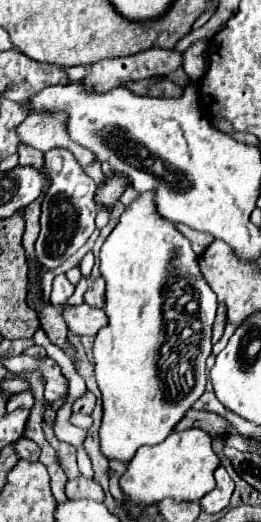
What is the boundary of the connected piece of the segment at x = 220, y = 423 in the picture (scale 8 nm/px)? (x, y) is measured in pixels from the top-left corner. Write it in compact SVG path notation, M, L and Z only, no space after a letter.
M190 409L190 413L186 413L186 417L174 429L184 431L188 427L200 427L214 437L222 437L222 435L232 433L232 425L224 417L208 413L208 411L194 411L194 409Z

